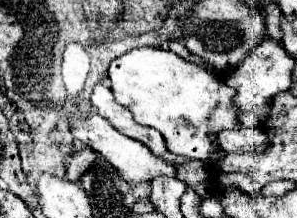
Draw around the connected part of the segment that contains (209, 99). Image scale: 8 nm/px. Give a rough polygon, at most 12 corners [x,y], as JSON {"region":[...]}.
{"region":[[138,47],[112,93],[170,153],[226,157],[234,89],[172,51]]}

